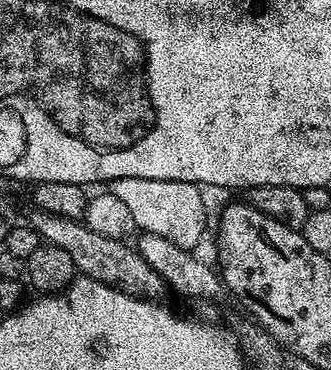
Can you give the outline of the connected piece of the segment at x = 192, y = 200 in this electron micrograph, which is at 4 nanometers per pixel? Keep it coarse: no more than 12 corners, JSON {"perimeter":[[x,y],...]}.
{"perimeter":[[124,177],[139,232],[190,249],[207,228],[195,184]]}

